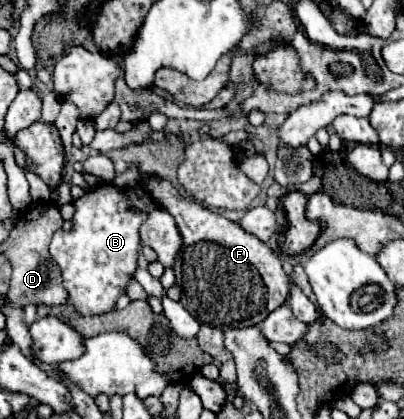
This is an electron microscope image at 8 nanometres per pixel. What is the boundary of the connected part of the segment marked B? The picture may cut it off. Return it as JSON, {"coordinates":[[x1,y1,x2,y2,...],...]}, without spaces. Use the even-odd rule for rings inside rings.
{"coordinates":[[98,184,92,190,86,190,74,202,72,228,68,232,56,232,50,242,50,256,62,272,62,286,68,292,68,302,74,306,76,314,94,316,108,314,116,308,116,300,126,294,126,286,134,278,138,268,138,248,140,248,140,226,148,218,148,212,136,210,126,192,116,184]]}

